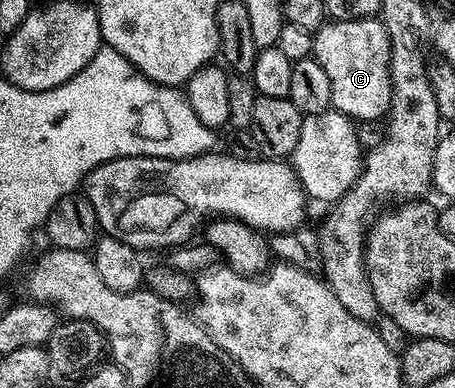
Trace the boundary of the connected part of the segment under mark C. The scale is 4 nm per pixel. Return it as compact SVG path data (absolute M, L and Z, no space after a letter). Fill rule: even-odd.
M381 18L335 19L327 21L320 30L313 32L314 49L312 58L328 76L332 85L333 110L350 116L355 121L378 121L390 110L390 41Z

